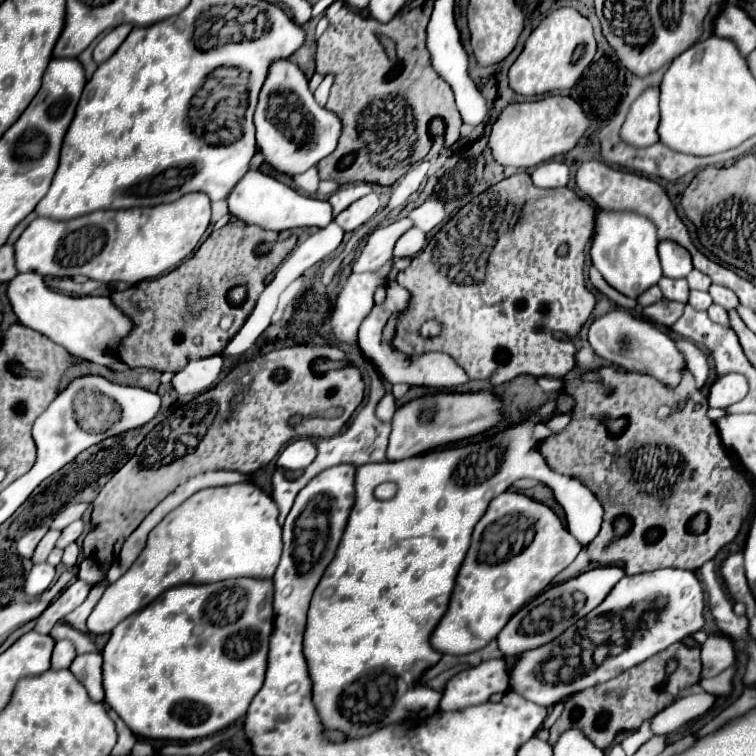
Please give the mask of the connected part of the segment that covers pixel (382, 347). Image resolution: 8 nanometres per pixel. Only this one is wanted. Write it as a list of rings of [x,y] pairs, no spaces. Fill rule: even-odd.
[[[388,279],[384,303],[372,307],[372,311],[368,313],[368,317],[364,317],[364,323],[360,325],[360,331],[358,331],[358,345],[364,353],[364,357],[368,361],[372,361],[376,365],[376,369],[390,383],[410,383],[412,387],[418,385],[418,387],[434,387],[434,389],[454,389],[456,385],[468,383],[470,377],[450,355],[432,351],[432,353],[408,357],[392,345],[394,333],[396,333],[396,323],[408,307],[410,307],[410,291],[404,289],[402,285],[398,285],[396,279]]]

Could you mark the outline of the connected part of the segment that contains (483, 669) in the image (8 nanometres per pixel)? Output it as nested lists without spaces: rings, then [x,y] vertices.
[[[488,659],[476,667],[454,675],[440,703],[440,711],[458,711],[472,705],[486,703],[492,693],[504,693],[510,689],[510,675],[504,659]]]

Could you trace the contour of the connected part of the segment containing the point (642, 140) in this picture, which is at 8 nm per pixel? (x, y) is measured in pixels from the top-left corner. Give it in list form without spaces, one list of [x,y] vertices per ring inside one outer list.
[[[658,85],[648,87],[630,107],[626,123],[622,125],[622,139],[632,147],[650,147],[658,141],[658,123],[660,123],[660,107],[658,107]]]

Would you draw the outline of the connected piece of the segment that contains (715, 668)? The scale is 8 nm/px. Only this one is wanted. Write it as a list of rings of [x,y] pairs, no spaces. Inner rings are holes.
[[[710,635],[701,646],[702,679],[716,677],[734,663],[732,641],[724,635]]]

